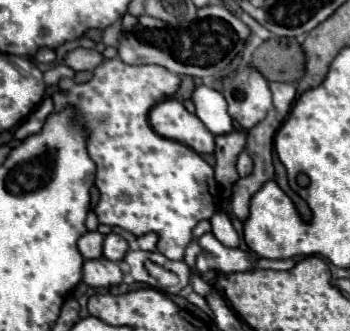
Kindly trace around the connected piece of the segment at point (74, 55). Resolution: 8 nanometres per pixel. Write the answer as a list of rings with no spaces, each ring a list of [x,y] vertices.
[[[78,47],[66,55],[66,65],[72,67],[74,71],[86,71],[86,69],[96,69],[104,61],[104,55],[98,53],[96,49],[84,49]]]

